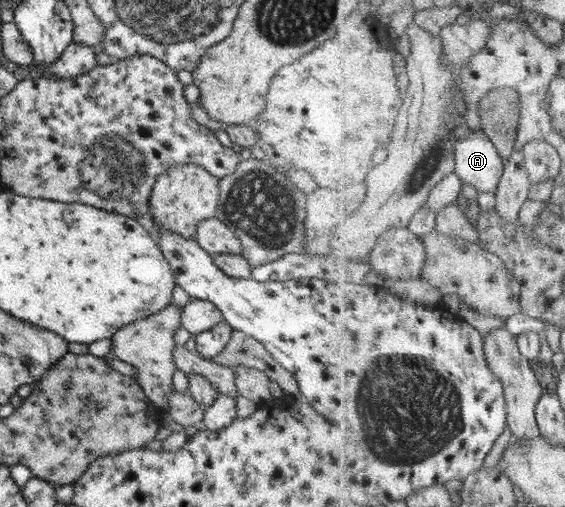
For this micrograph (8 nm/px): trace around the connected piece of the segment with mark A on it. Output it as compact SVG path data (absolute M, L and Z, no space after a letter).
M484 130L470 131L455 146L456 173L478 192L495 194L505 164L494 142Z

